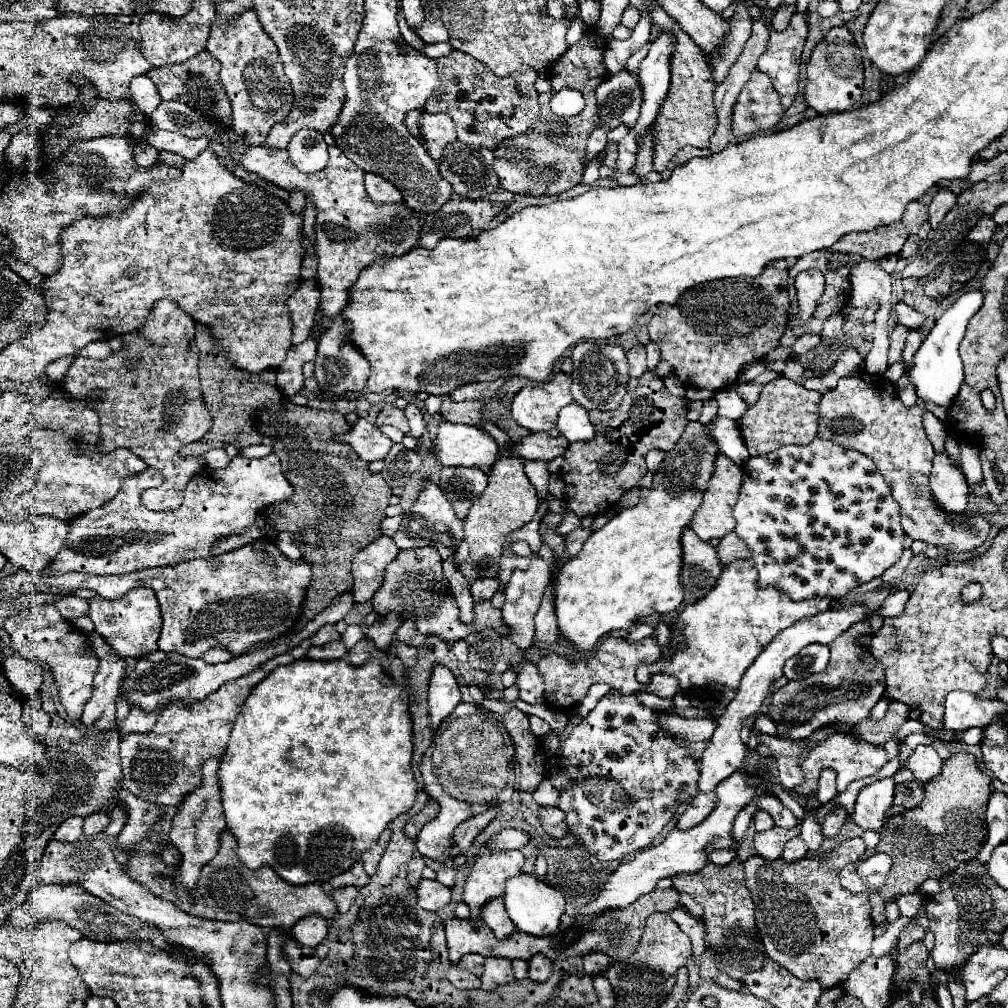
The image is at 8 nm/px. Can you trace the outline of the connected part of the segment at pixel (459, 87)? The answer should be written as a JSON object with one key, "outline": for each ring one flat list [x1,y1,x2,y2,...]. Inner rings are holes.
{"outline":[[452,49,448,55,436,59,438,73,442,79,440,89,428,99,426,113,448,113,458,131,458,139,472,149,496,149,500,141,528,133,538,123,538,91,534,83,538,73,530,65,522,65,508,77,496,77,486,65,476,61,472,55]]}

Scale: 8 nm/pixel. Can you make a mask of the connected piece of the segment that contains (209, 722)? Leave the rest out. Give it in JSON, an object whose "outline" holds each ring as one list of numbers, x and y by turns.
{"outline":[[304,639,300,645,288,649,286,653,278,655,276,659,274,659,274,657,268,659,264,665,260,665,260,667,254,669,252,673,248,673,248,675,244,675,244,677,238,677,236,681,224,683,218,691,210,693,210,695,208,695,206,699,202,699,202,701,192,703,190,707,180,705,180,703,178,703,178,705,176,705,176,703,168,705,168,707,164,709,164,713,160,713,158,723,154,725,154,729,152,729,150,733,144,733,144,735,138,735,138,733,124,735,124,739,122,739,122,743,120,743,122,773,124,773,122,785,124,785,128,791,136,793,136,795,138,795,140,799,144,799,144,801,150,801,150,803,156,803,156,805,178,805,178,803,184,799,184,795,188,795,192,789,196,789,196,787,200,785,200,781,202,781,202,775,200,775,202,763,204,763,206,759,210,759,210,757,220,757,220,755,224,755,226,745,228,745,228,739,230,739,232,723,236,721,234,717,240,713,240,707,242,707,242,703,246,701,248,693,250,693,268,673,272,673,276,667,294,663,294,661,298,661,298,659,304,659,304,657,306,657,306,651,308,651,310,647,312,647,310,639]]}

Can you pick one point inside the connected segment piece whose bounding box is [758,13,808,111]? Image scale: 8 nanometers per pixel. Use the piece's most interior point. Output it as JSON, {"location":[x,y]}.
{"location":[781,60]}

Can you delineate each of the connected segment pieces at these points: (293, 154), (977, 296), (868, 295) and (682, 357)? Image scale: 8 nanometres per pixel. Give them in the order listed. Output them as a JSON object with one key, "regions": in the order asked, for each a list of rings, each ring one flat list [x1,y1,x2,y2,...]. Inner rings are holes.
{"regions":[[[302,129,292,137,288,145,288,155,298,171,316,173,328,163,328,145,320,131]],[[968,291,968,293,960,295,956,299,956,303,950,305,946,309,946,313,936,321,936,325,932,327,928,337,922,341,922,345,914,353,914,361,912,361,912,365,906,367,904,375,914,385,916,397,920,397,922,401,926,401,926,403,930,401,930,403,940,405,940,407,952,405,954,397,960,391,962,379,964,379,964,365,962,365,962,359,958,355,958,347,960,347,960,341,966,333,966,325,968,325,970,317,980,307,982,307,982,293,980,291]],[[862,259,862,261,858,261,858,263,856,263,856,265,852,265,852,269,850,269,850,285,852,285,852,307,868,307,868,305,872,305,872,303,874,303,874,301,878,301,880,309,882,309,882,311,884,311,884,313,886,313,886,311,890,311,890,315,891,315,891,310,893,308,892,295,891,295,892,277,890,274,886,273,886,271,884,271,884,269,882,269,882,267,880,267,880,259,872,259,872,261,864,261,864,259]],[[772,261,764,267,764,271,754,279,720,279,696,285,680,295,680,299,688,299,688,319,682,313,680,305,658,305,658,313,648,323,650,339,660,345,662,361,670,363,678,379,686,387,700,387,708,391,720,391,738,381,740,369,744,363,758,361,766,357,780,341,786,329,786,313,790,307,788,289,788,265,786,261]]]}

